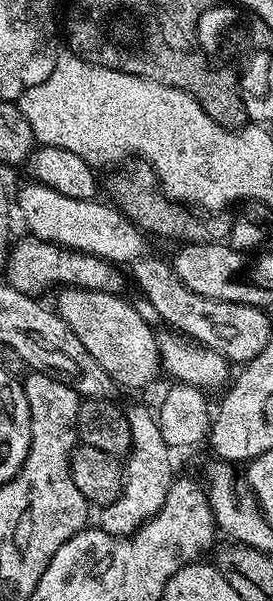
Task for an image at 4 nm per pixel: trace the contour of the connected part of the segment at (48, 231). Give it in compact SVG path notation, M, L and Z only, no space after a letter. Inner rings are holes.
M33 180L16 194L16 210L22 213L26 226L33 237L63 246L69 250L79 250L106 262L115 264L133 264L140 258L147 257L147 235L139 230L117 206L109 201L98 202L94 198L88 200L72 200L72 196L64 196L52 188Z

